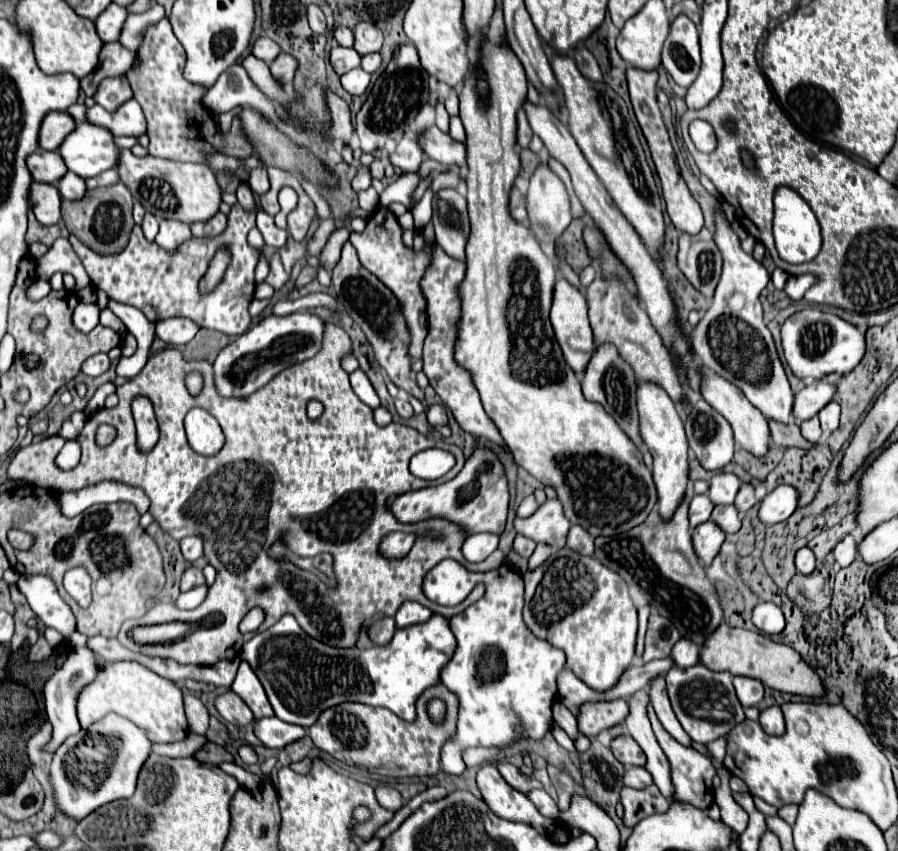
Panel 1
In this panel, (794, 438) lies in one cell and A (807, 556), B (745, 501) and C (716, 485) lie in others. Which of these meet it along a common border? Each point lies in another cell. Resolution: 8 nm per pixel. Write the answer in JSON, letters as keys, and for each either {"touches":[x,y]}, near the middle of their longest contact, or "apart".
{"A":"apart","B":"apart","C":"apart"}

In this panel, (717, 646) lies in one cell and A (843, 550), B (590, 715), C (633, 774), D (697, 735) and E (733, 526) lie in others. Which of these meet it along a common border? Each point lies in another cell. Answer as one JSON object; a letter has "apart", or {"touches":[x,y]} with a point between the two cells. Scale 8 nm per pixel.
{"A":"apart","B":"apart","C":"apart","D":{"touches":[716,670]},"E":"apart"}

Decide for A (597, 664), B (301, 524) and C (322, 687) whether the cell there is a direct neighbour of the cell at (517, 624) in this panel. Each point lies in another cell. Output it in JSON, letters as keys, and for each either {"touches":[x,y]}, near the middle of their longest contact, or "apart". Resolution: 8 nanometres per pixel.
{"A":{"touches":[532,631]},"B":{"touches":[461,565]},"C":{"touches":[454,649]}}

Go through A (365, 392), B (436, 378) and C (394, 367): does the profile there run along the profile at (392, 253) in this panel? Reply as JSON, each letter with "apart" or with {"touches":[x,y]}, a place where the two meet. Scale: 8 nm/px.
{"A":"apart","B":{"touches":[425,300]},"C":{"touches":[390,290]}}

